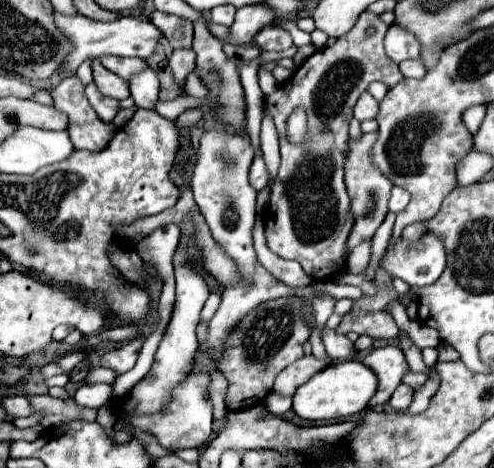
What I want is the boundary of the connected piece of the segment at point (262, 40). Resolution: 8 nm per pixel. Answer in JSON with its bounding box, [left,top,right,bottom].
[254,26,292,52]

